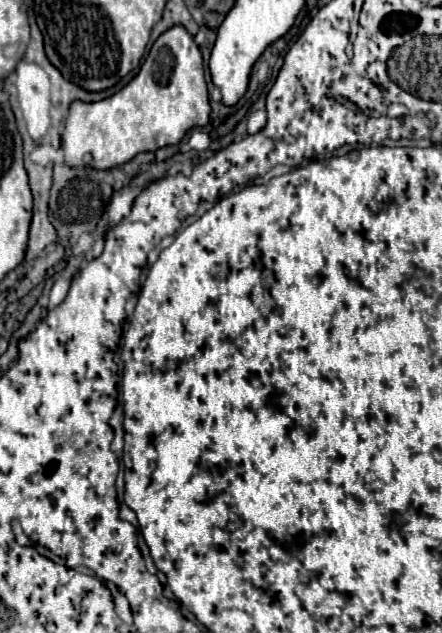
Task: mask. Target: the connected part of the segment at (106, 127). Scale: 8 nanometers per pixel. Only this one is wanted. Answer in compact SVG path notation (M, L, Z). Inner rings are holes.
M174 25L152 43L150 53L144 59L138 75L124 89L102 101L92 101L92 103L74 101L70 105L70 115L62 131L62 149L66 163L72 167L90 165L94 169L110 169L130 161L136 153L154 151L164 145L176 145L188 129L206 125L208 117L210 117L210 105L208 105L208 89L204 79L200 47L182 25Z

